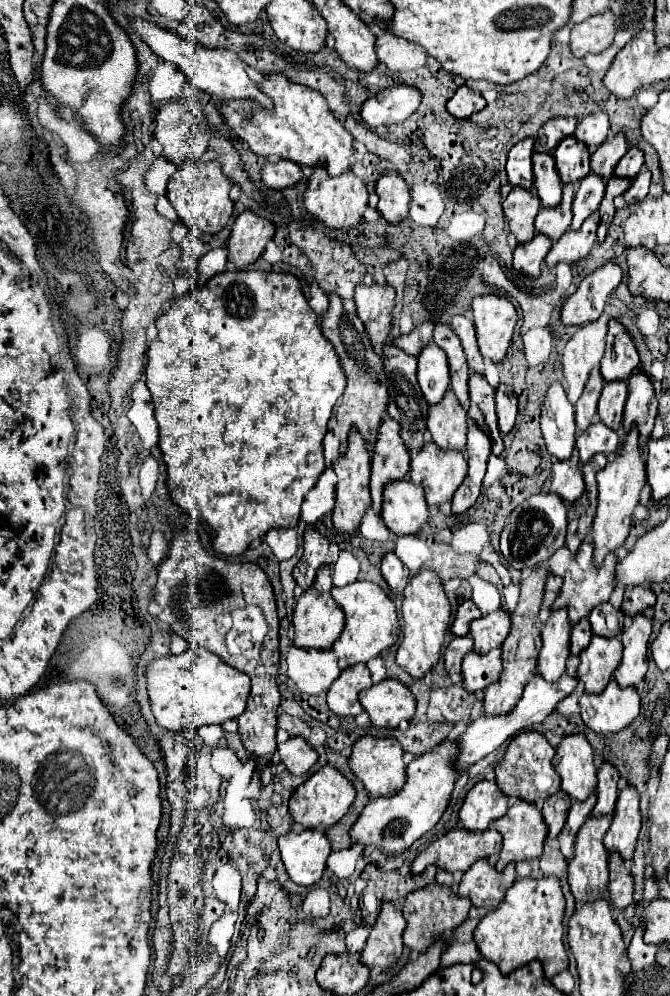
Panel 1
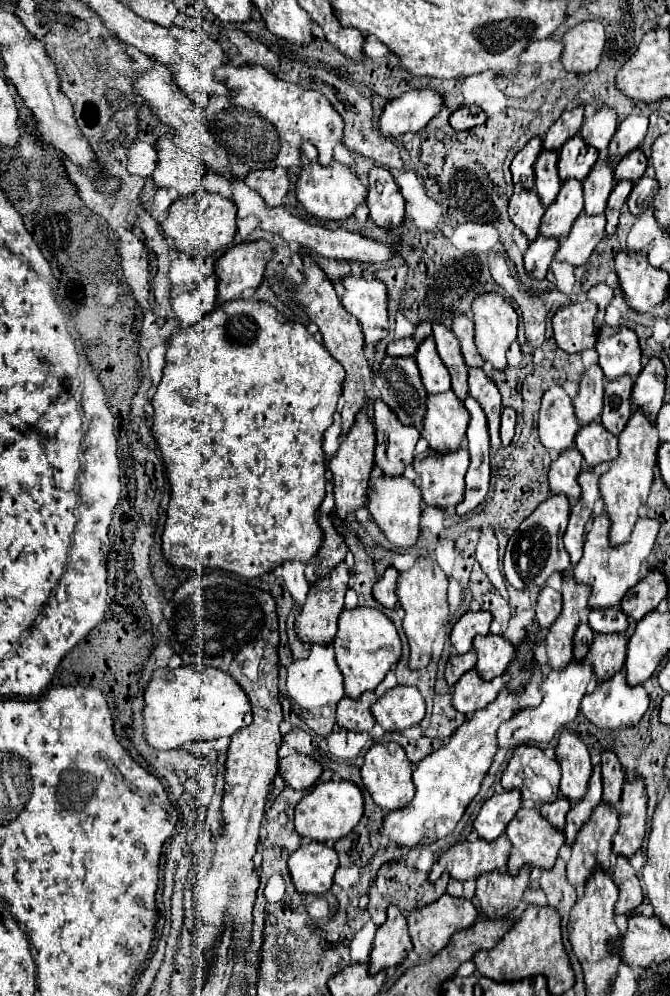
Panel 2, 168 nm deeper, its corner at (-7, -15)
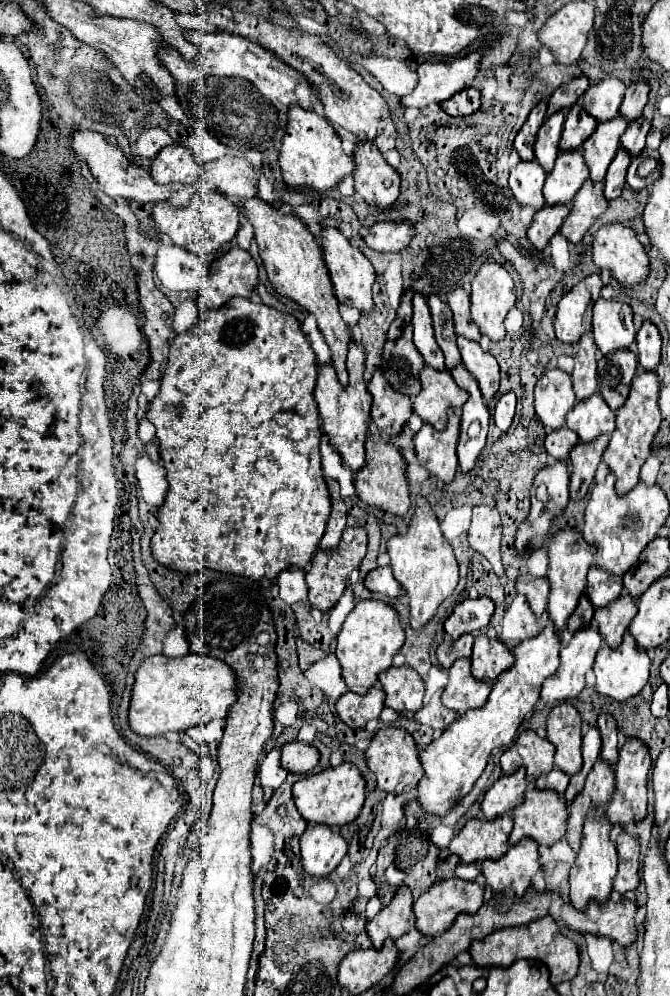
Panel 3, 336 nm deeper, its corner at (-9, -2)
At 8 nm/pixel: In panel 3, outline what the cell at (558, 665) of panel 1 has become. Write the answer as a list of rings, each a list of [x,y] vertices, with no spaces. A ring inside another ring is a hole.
[[[567,528],[561,530],[553,536],[551,544],[549,544],[549,572],[547,578],[551,582],[551,594],[549,594],[549,618],[555,624],[555,628],[559,630],[559,634],[565,632],[567,628],[567,618],[569,614],[573,614],[579,598],[585,592],[585,584],[587,584],[587,572],[593,566],[593,556],[595,550],[593,546],[589,546],[581,534],[577,534],[575,530]]]

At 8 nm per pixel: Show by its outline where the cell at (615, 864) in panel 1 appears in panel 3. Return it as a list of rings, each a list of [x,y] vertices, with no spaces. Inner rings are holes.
[[[621,832],[617,836],[617,854],[619,854],[619,872],[613,882],[613,890],[619,894],[625,894],[629,890],[637,890],[639,886],[639,842],[627,834]]]

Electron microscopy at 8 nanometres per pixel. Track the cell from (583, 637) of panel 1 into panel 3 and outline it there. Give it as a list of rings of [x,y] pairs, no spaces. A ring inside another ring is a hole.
[[[581,596],[581,600],[579,600],[579,604],[577,604],[577,610],[575,610],[575,612],[569,616],[569,622],[567,622],[567,630],[569,630],[571,634],[579,632],[581,628],[589,626],[591,618],[593,618],[593,606],[591,606],[589,598]]]

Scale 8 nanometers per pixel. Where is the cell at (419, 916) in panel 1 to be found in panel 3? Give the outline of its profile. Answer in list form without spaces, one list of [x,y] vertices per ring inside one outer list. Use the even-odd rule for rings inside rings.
[[[459,878],[439,880],[415,900],[415,904],[413,904],[413,912],[417,918],[415,926],[423,936],[435,938],[435,936],[441,936],[445,930],[449,930],[449,926],[453,924],[453,920],[457,918],[459,912],[473,914],[481,908],[481,904],[483,904],[483,888],[477,882],[465,882]]]

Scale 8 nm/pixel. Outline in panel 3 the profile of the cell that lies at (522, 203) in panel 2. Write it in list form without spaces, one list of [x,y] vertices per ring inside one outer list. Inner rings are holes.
[[[535,160],[519,162],[515,170],[509,174],[509,188],[521,206],[531,206],[535,210],[541,210],[545,206],[543,200],[545,178],[547,178],[545,170],[541,170],[541,166]]]

